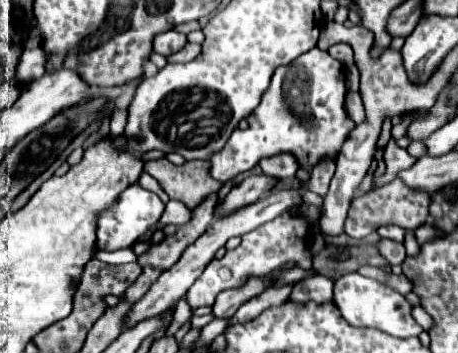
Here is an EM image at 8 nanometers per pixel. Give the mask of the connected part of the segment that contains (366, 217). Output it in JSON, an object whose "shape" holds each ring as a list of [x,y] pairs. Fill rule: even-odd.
{"shape":[[[393,179],[391,183],[377,187],[375,191],[371,191],[363,197],[353,199],[351,209],[349,209],[349,217],[345,221],[345,233],[351,239],[363,239],[363,237],[371,235],[381,225],[399,225],[407,231],[413,231],[421,223],[429,221],[429,203],[431,203],[429,193],[413,191],[405,183],[401,183],[399,179]]]}

